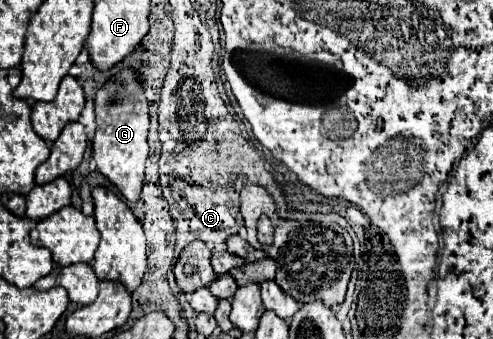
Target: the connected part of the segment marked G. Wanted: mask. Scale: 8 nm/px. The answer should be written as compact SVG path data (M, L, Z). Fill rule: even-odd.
M122 70L114 80L98 90L96 106L96 134L92 140L94 162L128 202L138 202L144 184L144 162L148 158L148 100L134 70Z

